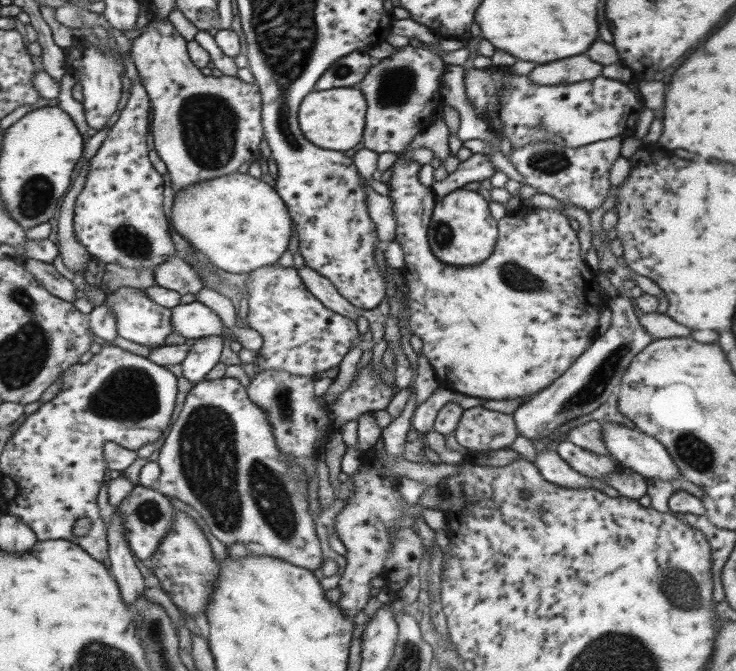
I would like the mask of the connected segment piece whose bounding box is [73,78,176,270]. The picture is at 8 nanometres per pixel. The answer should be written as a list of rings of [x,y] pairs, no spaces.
[[[140,78],[134,79],[131,85],[128,102],[120,117],[113,123],[97,153],[90,158],[87,180],[75,200],[73,231],[89,254],[106,264],[116,263],[128,269],[155,270],[176,254],[176,248],[162,206],[164,180],[148,157],[150,150],[146,136],[150,132],[150,97]]]

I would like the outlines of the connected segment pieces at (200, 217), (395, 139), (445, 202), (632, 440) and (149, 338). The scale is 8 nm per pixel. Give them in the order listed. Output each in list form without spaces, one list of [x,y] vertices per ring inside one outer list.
[[[237,172],[174,194],[171,215],[176,231],[214,267],[249,275],[280,261],[292,238],[292,221],[274,187],[249,173]]]
[[[410,44],[372,66],[357,86],[367,102],[362,144],[377,153],[404,153],[414,136],[434,123],[432,116],[438,108],[443,108],[440,78],[446,72],[446,66],[434,51]]]
[[[460,188],[436,199],[427,239],[432,254],[443,264],[456,267],[483,264],[494,252],[498,234],[498,221],[492,218],[489,202],[478,191]]]
[[[604,421],[602,423],[602,442],[622,466],[631,468],[646,479],[658,478],[658,480],[664,480],[664,482],[674,482],[674,480],[683,479],[680,469],[672,461],[672,457],[667,453],[666,447],[645,432],[636,428],[632,429],[628,428],[628,426],[622,426],[622,424]]]
[[[122,287],[108,294],[106,302],[111,306],[111,310],[116,315],[118,324],[118,335],[130,342],[144,346],[161,347],[166,343],[166,338],[173,332],[171,326],[172,311],[170,309],[155,304],[149,300],[143,290],[136,290],[130,287]]]

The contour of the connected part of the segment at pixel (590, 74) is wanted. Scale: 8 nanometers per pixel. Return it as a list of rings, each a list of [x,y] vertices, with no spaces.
[[[580,54],[580,56],[570,56],[564,60],[536,66],[527,76],[534,84],[540,86],[574,84],[602,76],[602,68],[602,64],[592,62],[588,56]]]

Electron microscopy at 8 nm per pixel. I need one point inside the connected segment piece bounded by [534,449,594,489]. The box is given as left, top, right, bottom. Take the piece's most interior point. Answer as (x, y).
(555, 470)

